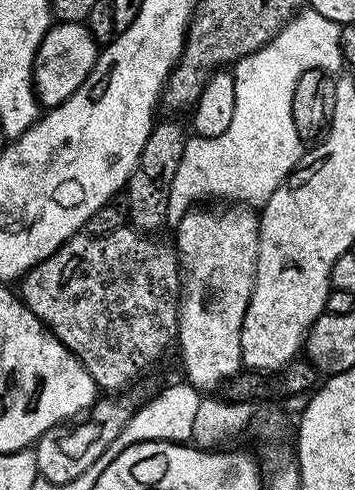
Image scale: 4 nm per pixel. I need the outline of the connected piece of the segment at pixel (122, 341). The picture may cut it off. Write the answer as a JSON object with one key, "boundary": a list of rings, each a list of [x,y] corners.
{"boundary":[[[129,225],[121,226],[116,232],[107,234],[87,234],[79,232],[73,234],[52,256],[48,256],[40,264],[36,264],[20,280],[20,297],[23,302],[47,326],[63,344],[84,364],[84,368],[92,376],[95,386],[102,392],[118,392],[126,390],[145,370],[150,370],[166,354],[169,346],[175,345],[178,336],[178,300],[182,288],[182,276],[178,264],[178,252],[169,241],[157,242],[157,237],[149,233],[131,228]]]}

